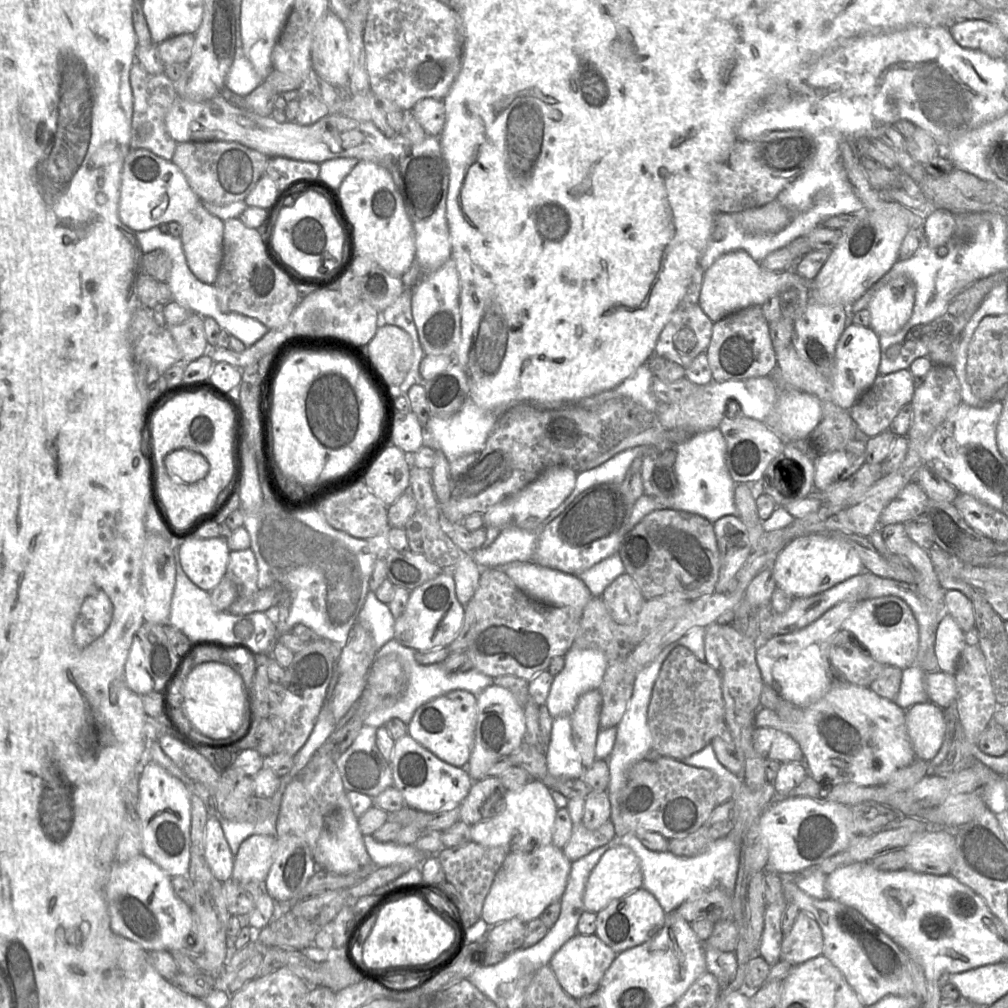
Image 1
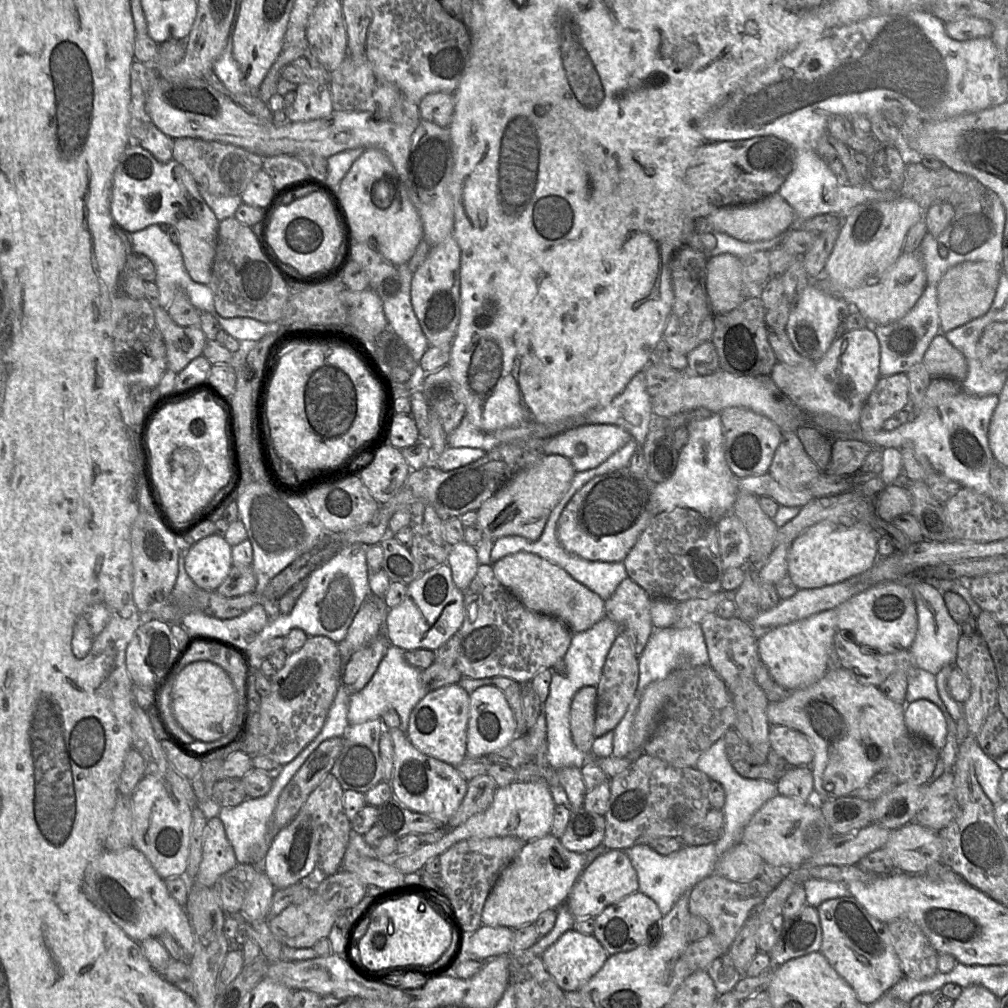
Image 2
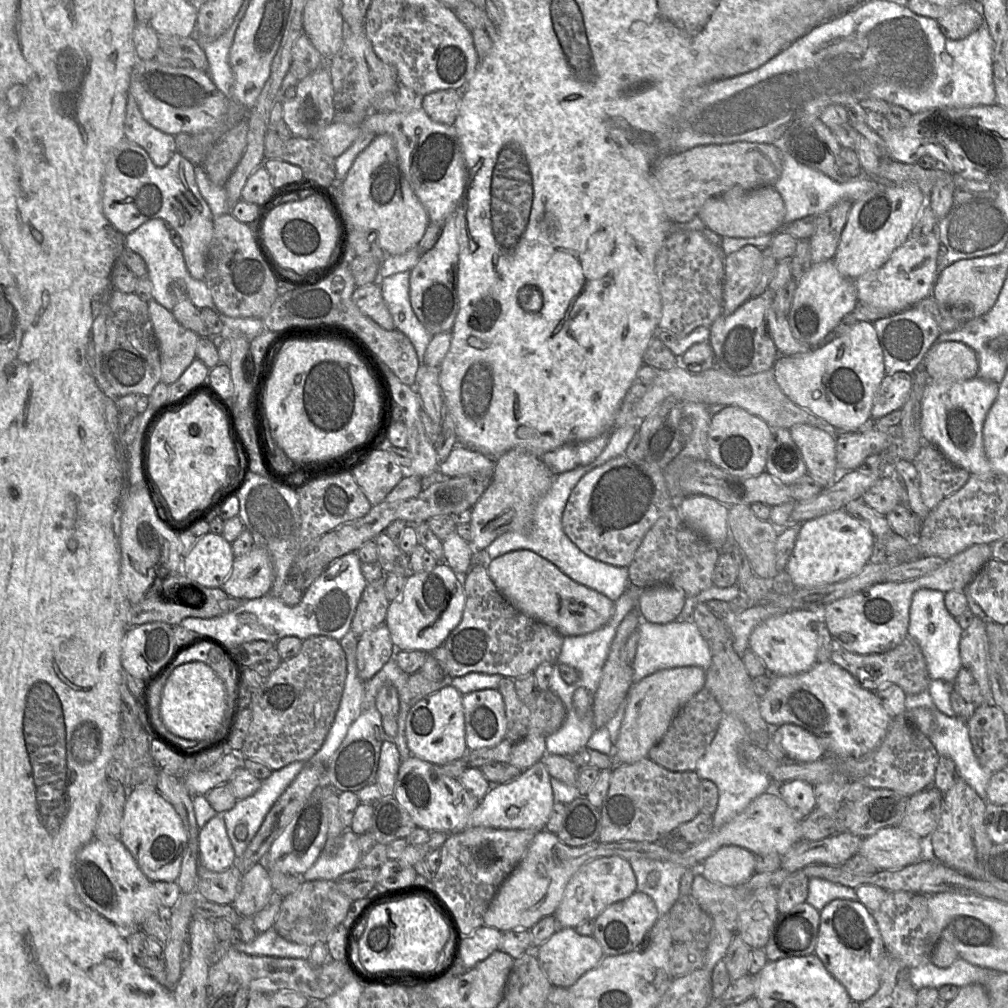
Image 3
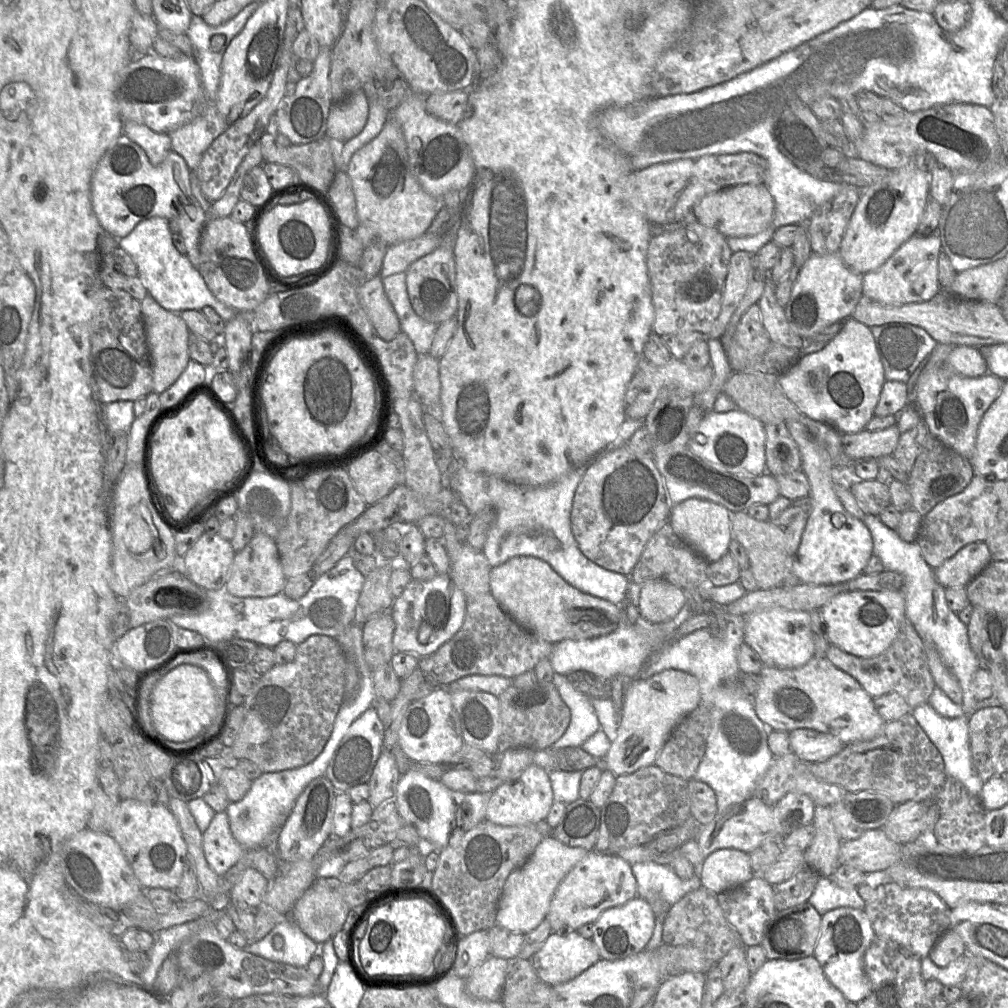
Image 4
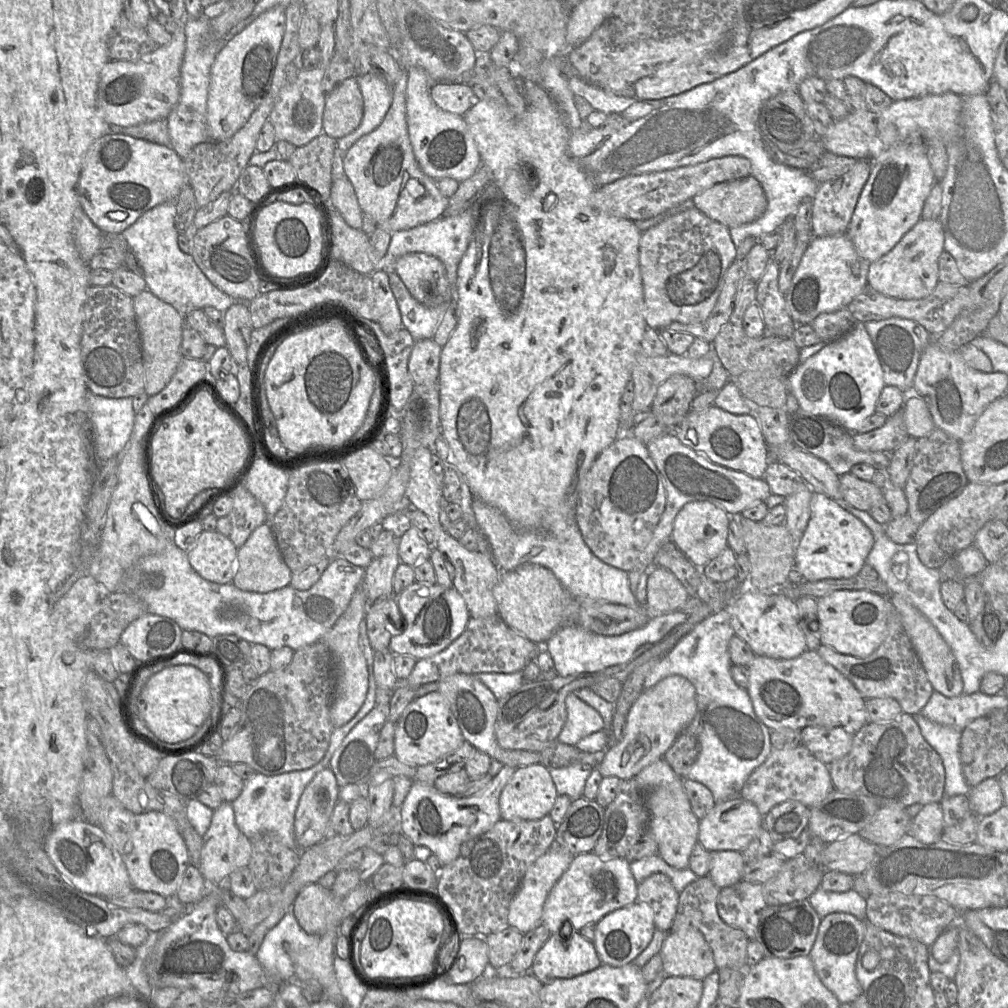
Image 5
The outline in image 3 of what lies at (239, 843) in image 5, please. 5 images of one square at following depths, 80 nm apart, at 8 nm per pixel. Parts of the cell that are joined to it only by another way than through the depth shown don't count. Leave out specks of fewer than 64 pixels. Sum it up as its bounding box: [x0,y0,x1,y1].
[199,815,236,872]

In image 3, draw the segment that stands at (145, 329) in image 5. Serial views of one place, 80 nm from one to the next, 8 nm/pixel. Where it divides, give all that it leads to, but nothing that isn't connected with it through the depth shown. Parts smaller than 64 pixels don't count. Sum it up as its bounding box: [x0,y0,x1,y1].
[148,299,199,385]

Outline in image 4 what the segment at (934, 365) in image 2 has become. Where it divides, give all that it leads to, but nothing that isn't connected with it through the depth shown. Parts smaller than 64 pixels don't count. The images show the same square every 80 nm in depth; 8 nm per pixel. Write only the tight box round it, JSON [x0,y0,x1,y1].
[944,346,988,377]

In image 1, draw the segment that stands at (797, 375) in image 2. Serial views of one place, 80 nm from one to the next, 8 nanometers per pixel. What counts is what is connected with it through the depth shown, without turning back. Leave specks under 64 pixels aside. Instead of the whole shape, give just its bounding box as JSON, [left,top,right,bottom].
[831,322,881,410]

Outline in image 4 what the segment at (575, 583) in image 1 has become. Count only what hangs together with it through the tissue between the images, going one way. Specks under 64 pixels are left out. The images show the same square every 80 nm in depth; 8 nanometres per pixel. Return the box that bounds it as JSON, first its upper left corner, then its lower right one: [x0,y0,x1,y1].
[490,556,624,644]

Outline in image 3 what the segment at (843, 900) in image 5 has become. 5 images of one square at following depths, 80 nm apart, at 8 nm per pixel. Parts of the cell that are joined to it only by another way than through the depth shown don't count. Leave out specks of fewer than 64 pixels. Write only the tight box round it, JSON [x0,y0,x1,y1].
[806,878,857,912]

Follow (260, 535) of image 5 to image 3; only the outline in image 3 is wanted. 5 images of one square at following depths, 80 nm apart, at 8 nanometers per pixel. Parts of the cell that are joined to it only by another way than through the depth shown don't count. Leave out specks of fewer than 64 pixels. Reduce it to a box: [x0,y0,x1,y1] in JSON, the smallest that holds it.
[221,545,273,600]

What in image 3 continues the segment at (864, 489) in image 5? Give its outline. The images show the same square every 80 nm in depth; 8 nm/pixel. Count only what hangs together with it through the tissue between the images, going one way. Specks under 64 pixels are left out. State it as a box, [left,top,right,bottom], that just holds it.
[861,477,902,516]

